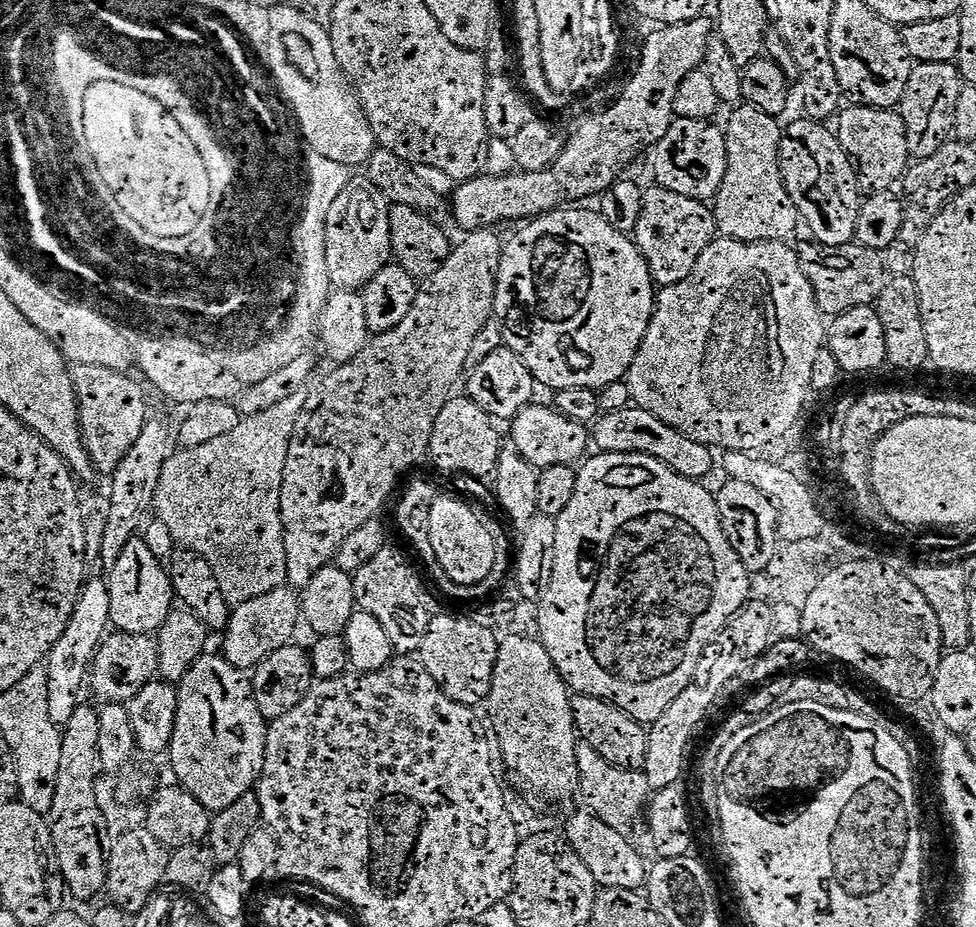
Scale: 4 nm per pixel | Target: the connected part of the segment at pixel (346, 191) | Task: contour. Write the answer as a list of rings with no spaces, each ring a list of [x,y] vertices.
[[[353,175],[333,201],[326,214],[326,261],[336,288],[360,290],[393,259],[390,238],[390,201],[367,175]]]

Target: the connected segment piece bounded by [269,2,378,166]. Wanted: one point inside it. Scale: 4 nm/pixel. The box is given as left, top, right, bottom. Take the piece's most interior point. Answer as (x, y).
(302, 53)

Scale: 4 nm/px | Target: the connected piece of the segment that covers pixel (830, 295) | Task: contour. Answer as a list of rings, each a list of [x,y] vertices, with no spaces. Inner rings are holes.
[[[812,240],[806,242],[798,248],[801,264],[810,278],[816,301],[825,315],[837,316],[855,307],[877,303],[888,279],[885,255],[881,251],[857,242],[842,246],[826,246]]]

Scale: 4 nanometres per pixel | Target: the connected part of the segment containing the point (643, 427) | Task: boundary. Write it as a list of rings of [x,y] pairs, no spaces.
[[[626,404],[622,408],[606,412],[595,421],[592,428],[592,440],[595,447],[597,444],[599,451],[646,453],[647,456],[658,458],[664,464],[671,466],[676,473],[691,480],[703,481],[704,476],[711,474],[714,452],[707,444],[690,438],[676,427],[662,422],[654,413],[645,408],[637,408],[633,404]]]

